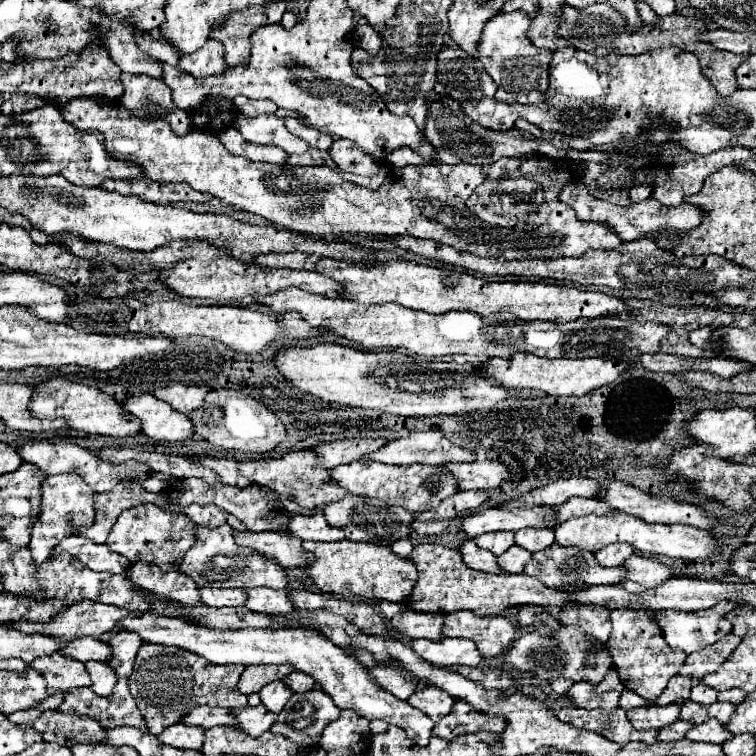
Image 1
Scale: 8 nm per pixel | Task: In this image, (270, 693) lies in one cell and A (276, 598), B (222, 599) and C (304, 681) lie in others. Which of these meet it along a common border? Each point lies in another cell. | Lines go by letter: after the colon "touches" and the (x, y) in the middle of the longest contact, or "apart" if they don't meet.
A: apart
B: apart
C: touches (287, 687)

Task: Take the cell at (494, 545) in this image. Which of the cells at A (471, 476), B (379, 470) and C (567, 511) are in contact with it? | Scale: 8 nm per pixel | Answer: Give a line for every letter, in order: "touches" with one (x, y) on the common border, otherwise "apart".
A: apart
B: apart
C: apart

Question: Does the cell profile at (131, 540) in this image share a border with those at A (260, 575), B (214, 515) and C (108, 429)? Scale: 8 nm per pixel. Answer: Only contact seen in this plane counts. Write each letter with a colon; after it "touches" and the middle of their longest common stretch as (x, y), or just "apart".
A: touches (189, 548)
B: touches (188, 517)
C: apart

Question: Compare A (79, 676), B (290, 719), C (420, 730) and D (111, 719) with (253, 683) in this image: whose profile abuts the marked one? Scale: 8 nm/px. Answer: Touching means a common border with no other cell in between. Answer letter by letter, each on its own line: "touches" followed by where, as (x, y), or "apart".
A: apart
B: apart
C: touches (271, 664)
D: apart

